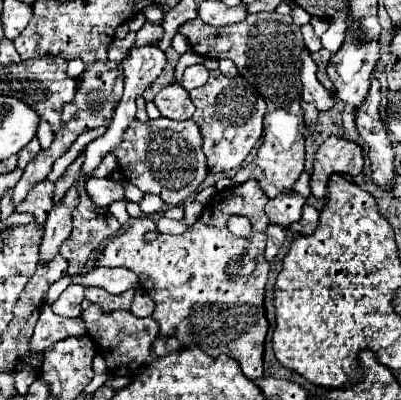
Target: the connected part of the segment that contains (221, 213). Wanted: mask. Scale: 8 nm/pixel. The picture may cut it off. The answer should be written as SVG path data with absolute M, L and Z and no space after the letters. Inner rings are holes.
M256 180L230 186L204 206L198 222L184 234L156 234L152 242L144 234L156 232L156 222L148 216L138 218L124 234L106 244L96 256L96 266L122 266L138 274L142 290L156 302L152 318L160 324L160 336L176 336L182 346L196 342L210 356L228 354L240 362L246 378L258 380L262 376L262 354L268 332L264 316L264 286L270 266L264 258L266 202L268 196ZM230 216L246 216L250 220L252 230L246 238L228 232L226 224Z

